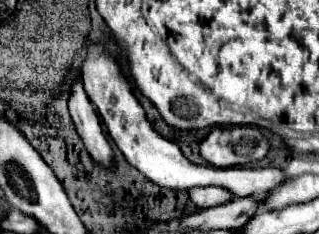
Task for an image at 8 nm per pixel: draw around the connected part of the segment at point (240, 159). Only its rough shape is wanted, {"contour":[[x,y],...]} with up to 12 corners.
{"contour":[[216,127],[200,143],[214,167],[260,161],[270,149],[256,127]]}

